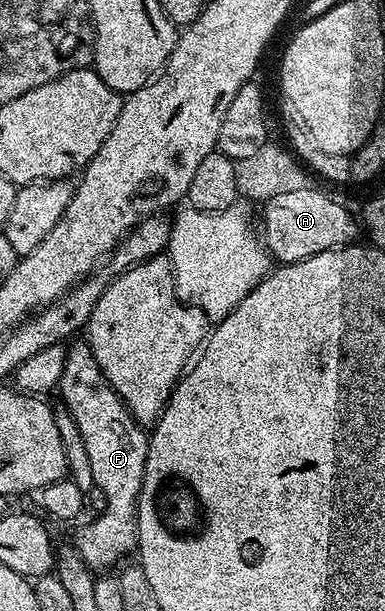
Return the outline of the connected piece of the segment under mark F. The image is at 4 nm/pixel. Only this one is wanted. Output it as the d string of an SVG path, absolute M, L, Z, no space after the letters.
M71 346L67 350L64 373L56 391L62 394L61 406L70 411L80 429L88 458L94 465L94 486L104 489L104 497L108 500L108 509L79 533L76 546L90 568L110 569L113 563L120 562L138 546L138 498L144 477L148 435L142 424L130 416L110 382L102 376L89 346Z

